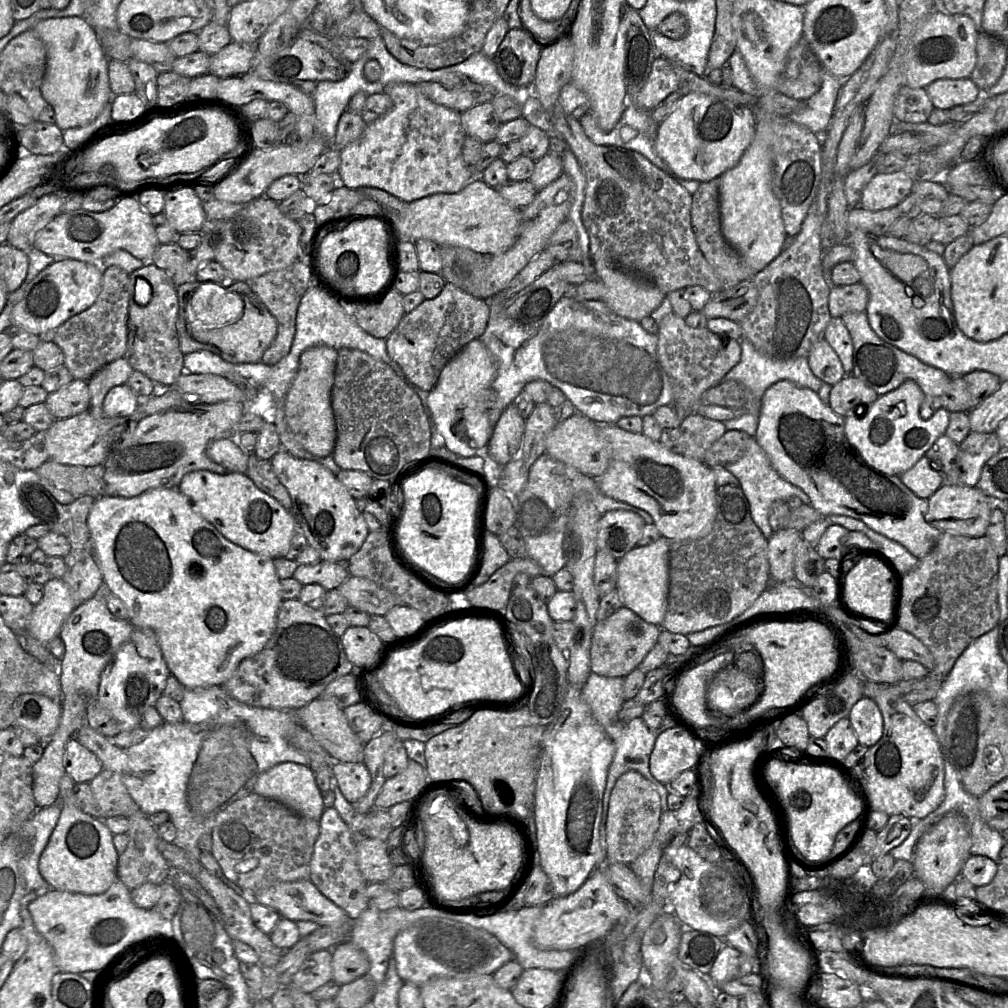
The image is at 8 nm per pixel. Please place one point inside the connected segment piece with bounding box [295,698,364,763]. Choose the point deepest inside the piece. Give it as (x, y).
(327, 723)

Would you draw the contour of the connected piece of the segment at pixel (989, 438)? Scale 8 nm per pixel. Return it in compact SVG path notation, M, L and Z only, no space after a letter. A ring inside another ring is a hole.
M970 432L959 444L955 464L944 483L976 486L984 464L1001 450L995 432Z

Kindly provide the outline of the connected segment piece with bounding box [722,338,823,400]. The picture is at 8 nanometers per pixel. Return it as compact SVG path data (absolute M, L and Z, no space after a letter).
M742 338L739 341L741 346L740 361L724 376L722 381L734 380L744 384L759 400L761 400L767 388L781 380L789 380L800 387L811 389L816 393L820 390L823 381L817 378L811 371L807 357L777 360L761 354L748 339Z

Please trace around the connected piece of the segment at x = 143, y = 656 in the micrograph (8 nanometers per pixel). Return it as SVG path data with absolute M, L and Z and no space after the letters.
M134 628L127 642L116 651L101 674L97 700L117 721L120 732L140 727L145 710L163 695L170 672L153 631Z

